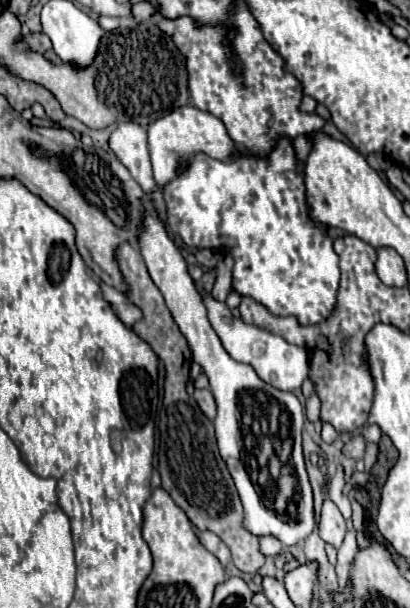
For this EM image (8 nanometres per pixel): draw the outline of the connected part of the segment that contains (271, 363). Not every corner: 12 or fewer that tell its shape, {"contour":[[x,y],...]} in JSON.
{"contour":[[203,294],[209,322],[237,362],[279,390],[301,388],[305,348],[235,318]]}

